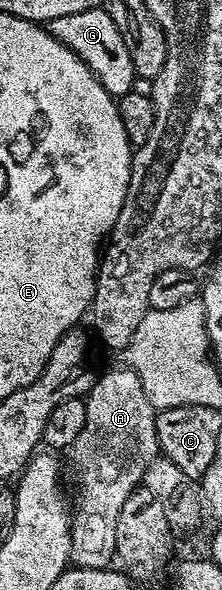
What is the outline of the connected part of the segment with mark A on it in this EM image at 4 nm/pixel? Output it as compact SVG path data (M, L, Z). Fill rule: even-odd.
M119 365L111 371L106 371L97 376L94 386L89 394L85 396L86 408L88 409L88 421L84 421L84 430L81 431L80 437L76 437L76 441L68 449L68 456L74 462L74 471L78 474L78 508L75 506L72 511L70 520L70 557L75 567L105 567L111 566L112 560L116 555L116 525L120 517L120 509L124 509L124 501L128 501L128 497L143 482L145 471L152 465L154 459L160 455L158 450L158 438L156 437L156 421L154 416L156 408L148 401L148 393L144 393L144 389L140 385L140 377L129 367Z

